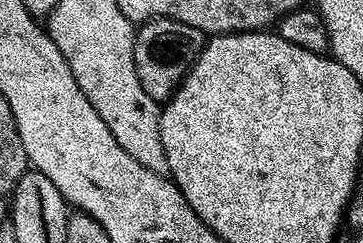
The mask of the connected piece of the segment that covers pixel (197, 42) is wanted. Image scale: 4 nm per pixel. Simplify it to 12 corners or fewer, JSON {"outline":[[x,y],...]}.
{"outline":[[173,19],[137,30],[134,69],[154,100],[171,99],[205,42]]}

